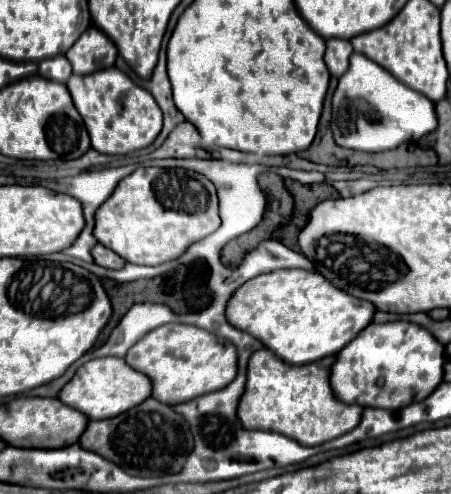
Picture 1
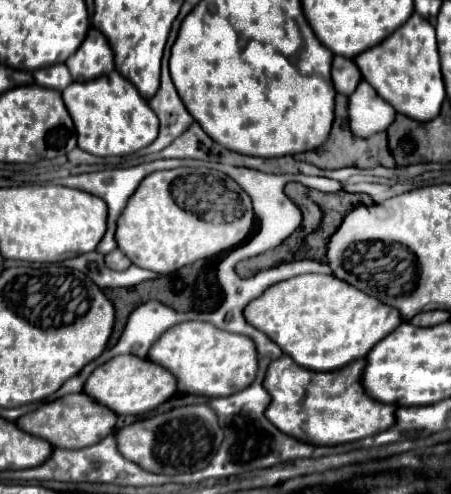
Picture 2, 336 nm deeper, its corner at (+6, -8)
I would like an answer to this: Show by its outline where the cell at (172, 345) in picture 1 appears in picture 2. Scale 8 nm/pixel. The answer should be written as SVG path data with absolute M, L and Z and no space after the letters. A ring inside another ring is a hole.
M183 322L169 328L169 332L149 348L147 358L165 366L177 378L177 394L231 396L247 388L257 372L255 344L247 336L229 334L207 322Z

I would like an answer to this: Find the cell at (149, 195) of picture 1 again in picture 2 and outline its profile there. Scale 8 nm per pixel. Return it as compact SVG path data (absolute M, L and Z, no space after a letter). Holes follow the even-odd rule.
M175 168L141 180L117 220L115 242L135 266L171 274L195 260L239 246L251 226L251 200L229 176L209 168Z

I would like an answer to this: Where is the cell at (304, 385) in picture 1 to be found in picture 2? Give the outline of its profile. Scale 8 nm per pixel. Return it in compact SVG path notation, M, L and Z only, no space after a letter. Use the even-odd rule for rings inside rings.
M289 356L277 358L269 364L263 380L263 386L271 396L265 410L267 420L287 436L305 440L313 446L335 446L383 432L393 424L393 404L377 404L377 400L373 402L361 392L363 366L363 360L353 360L339 370L313 372L299 368Z

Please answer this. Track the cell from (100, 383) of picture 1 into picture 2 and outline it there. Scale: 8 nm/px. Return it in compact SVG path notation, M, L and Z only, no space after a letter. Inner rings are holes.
M125 354L111 358L103 366L95 368L85 382L83 392L121 416L143 416L145 412L151 412L165 400L173 398L177 390L175 378L163 366L153 364L145 358L137 358L133 354Z

